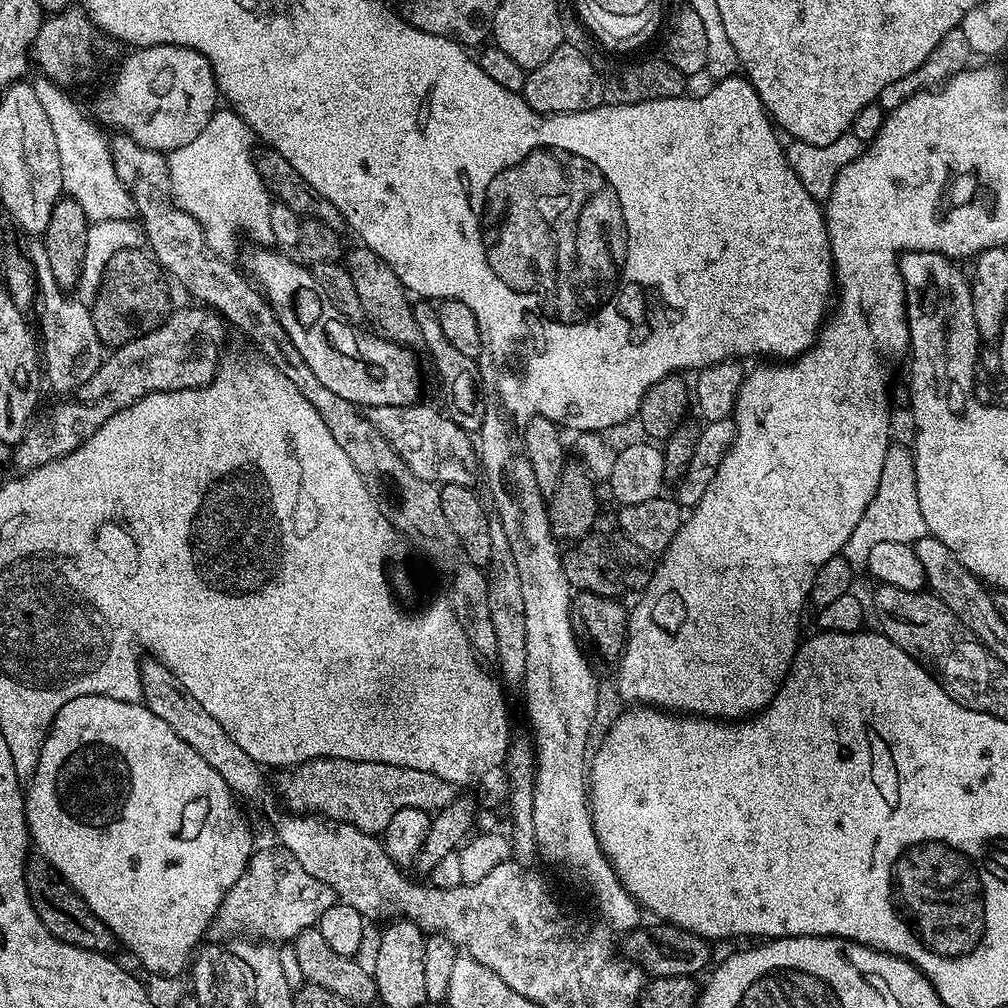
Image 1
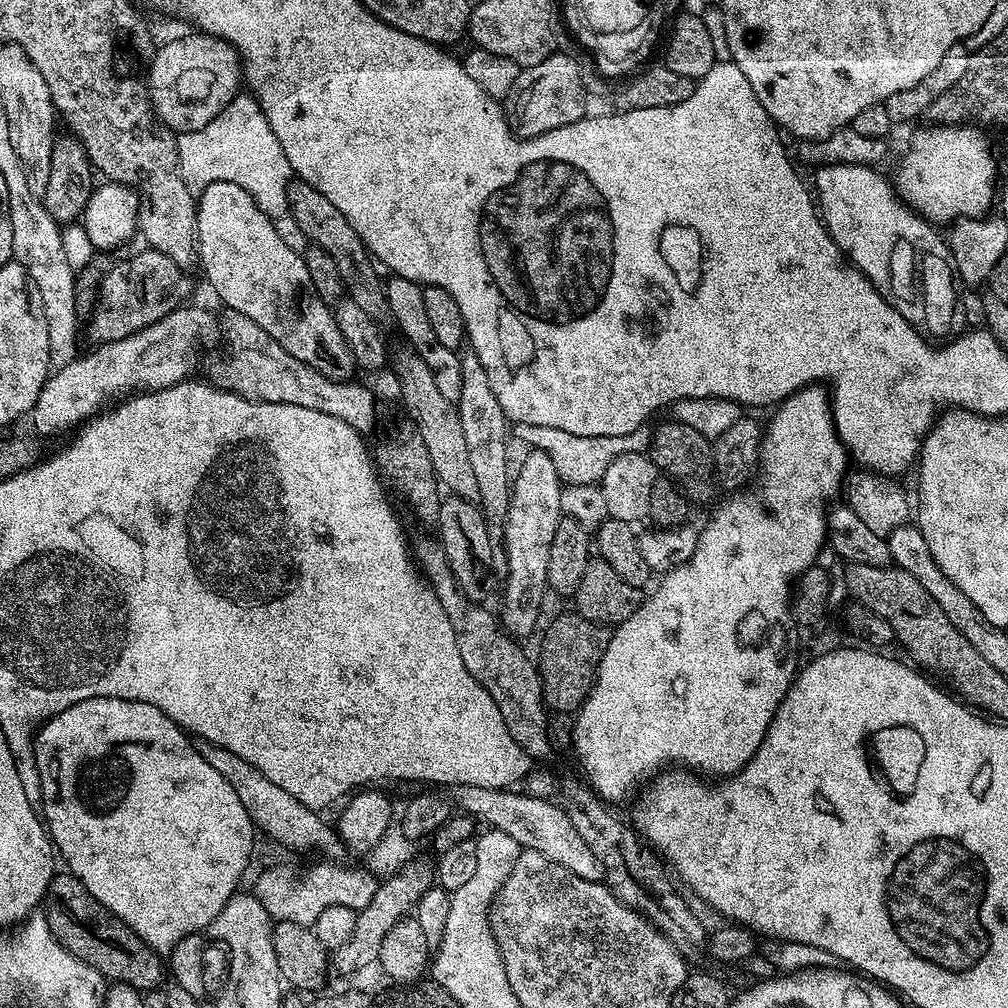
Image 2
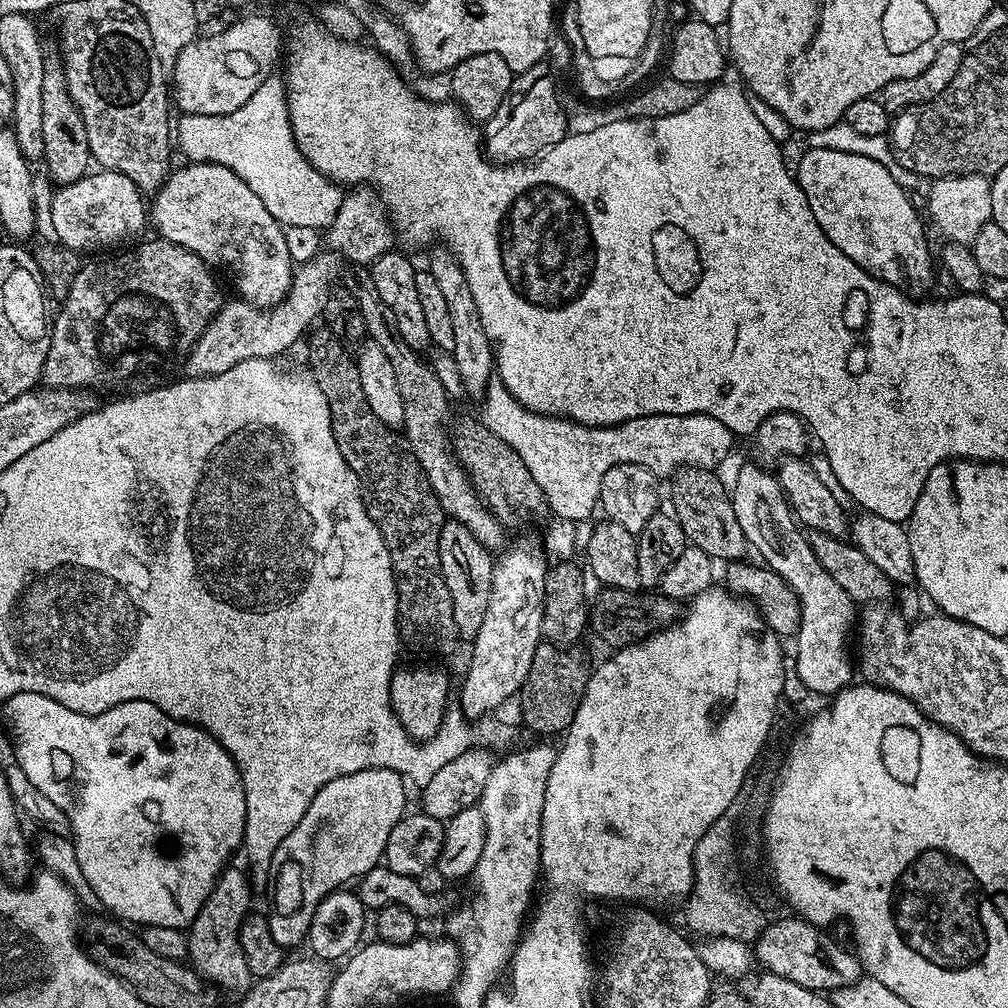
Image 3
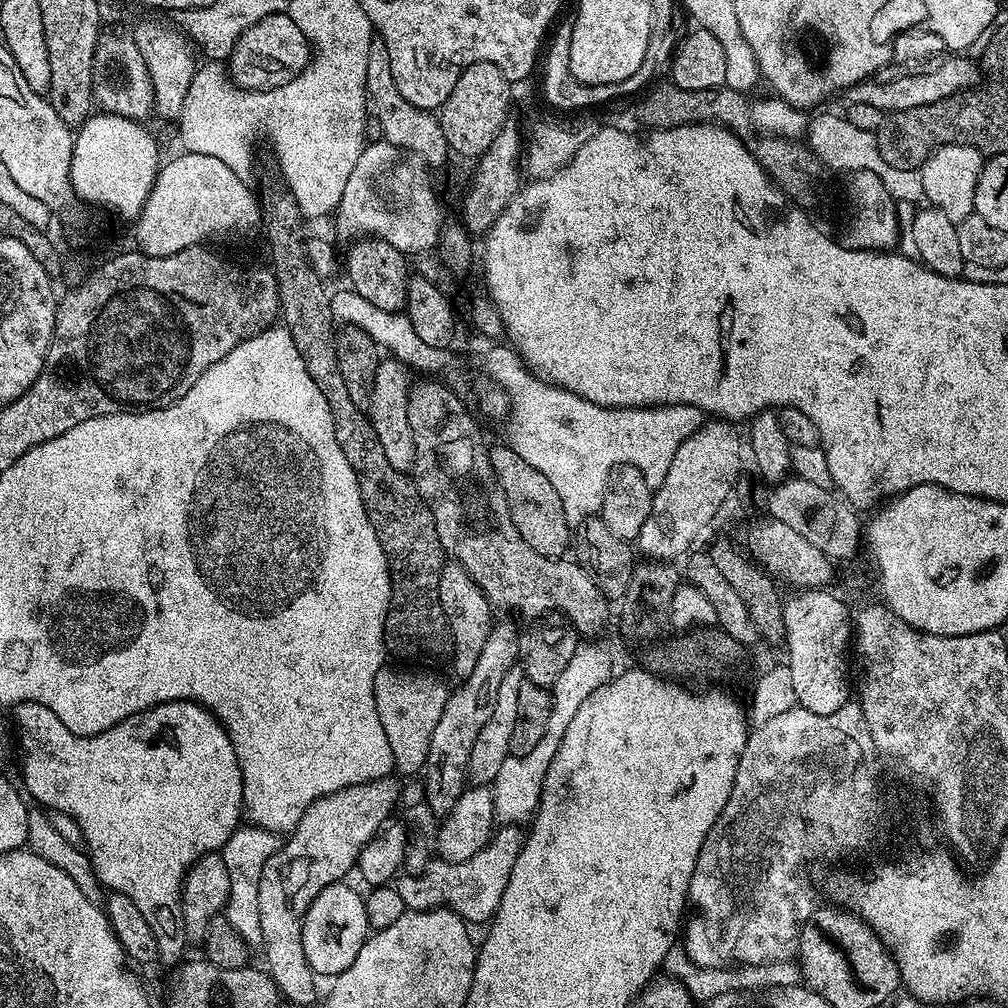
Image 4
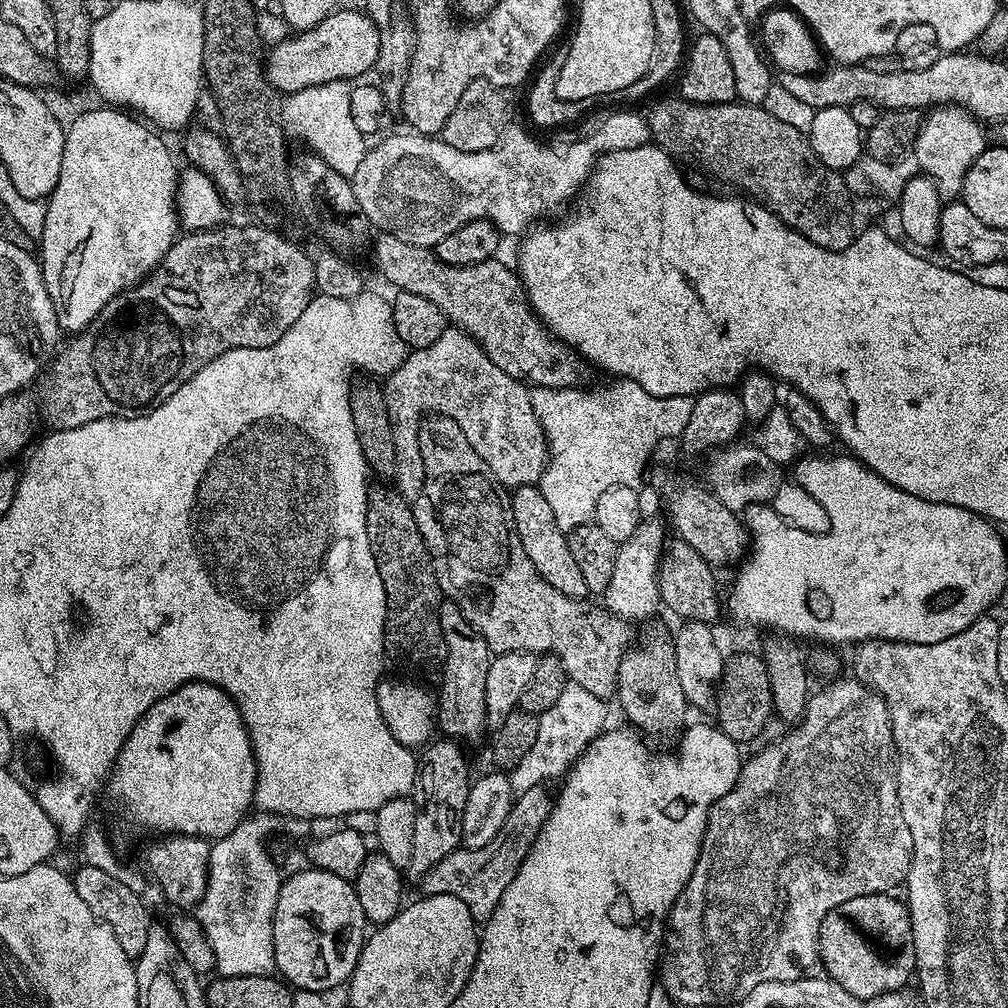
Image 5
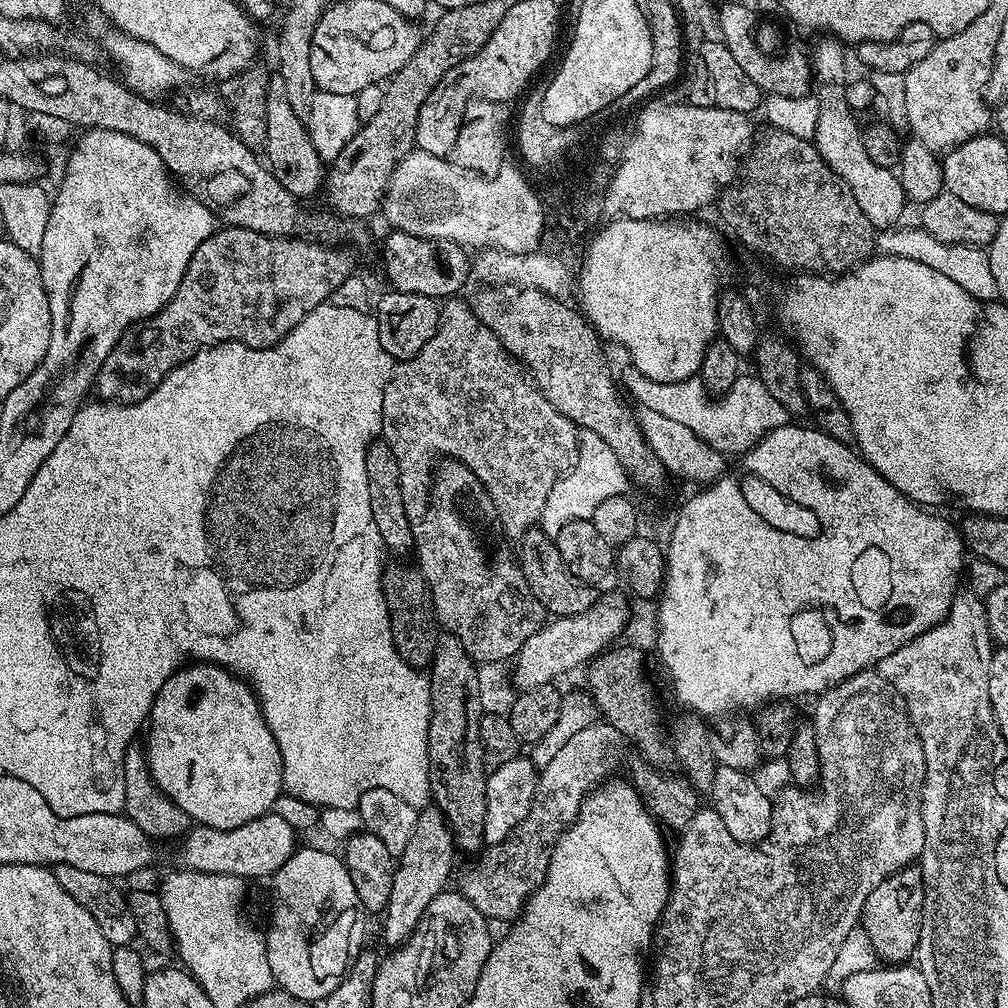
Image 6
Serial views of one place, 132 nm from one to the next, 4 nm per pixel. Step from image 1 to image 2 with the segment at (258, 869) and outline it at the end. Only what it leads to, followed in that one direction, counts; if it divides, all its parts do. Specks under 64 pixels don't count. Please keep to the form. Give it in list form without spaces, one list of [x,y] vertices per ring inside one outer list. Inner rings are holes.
[[[320,864],[312,872],[299,876],[292,868],[268,868],[256,880],[254,894],[266,906],[273,921],[285,920],[309,926],[315,925],[318,914],[329,906],[346,906],[360,912],[374,898],[378,880],[367,867],[346,868],[342,864]]]

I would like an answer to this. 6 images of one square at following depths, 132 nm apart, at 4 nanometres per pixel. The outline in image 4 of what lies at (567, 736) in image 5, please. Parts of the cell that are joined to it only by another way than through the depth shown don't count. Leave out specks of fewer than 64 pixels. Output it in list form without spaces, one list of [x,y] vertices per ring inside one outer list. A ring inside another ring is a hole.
[[[596,642],[577,643],[574,650],[574,658],[566,665],[566,670],[562,670],[558,682],[550,686],[552,694],[552,713],[550,722],[546,726],[546,734],[542,734],[542,742],[534,746],[525,756],[514,756],[509,754],[506,762],[502,762],[502,770],[498,770],[495,780],[490,787],[494,798],[494,810],[497,821],[504,826],[520,826],[531,821],[535,811],[540,807],[540,795],[542,786],[546,778],[546,770],[550,770],[550,762],[566,734],[566,726],[570,726],[574,714],[578,714],[582,702],[598,690],[606,681],[612,679],[614,669],[612,669],[612,656],[600,644]]]

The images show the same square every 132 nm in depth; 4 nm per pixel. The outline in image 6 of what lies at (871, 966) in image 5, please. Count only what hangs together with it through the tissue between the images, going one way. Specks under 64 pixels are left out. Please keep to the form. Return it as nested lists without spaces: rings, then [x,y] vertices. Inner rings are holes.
[[[915,862],[907,868],[901,868],[899,872],[874,886],[870,898],[866,898],[862,927],[881,961],[889,965],[903,965],[915,957],[920,941],[923,909],[924,883],[919,863]]]

